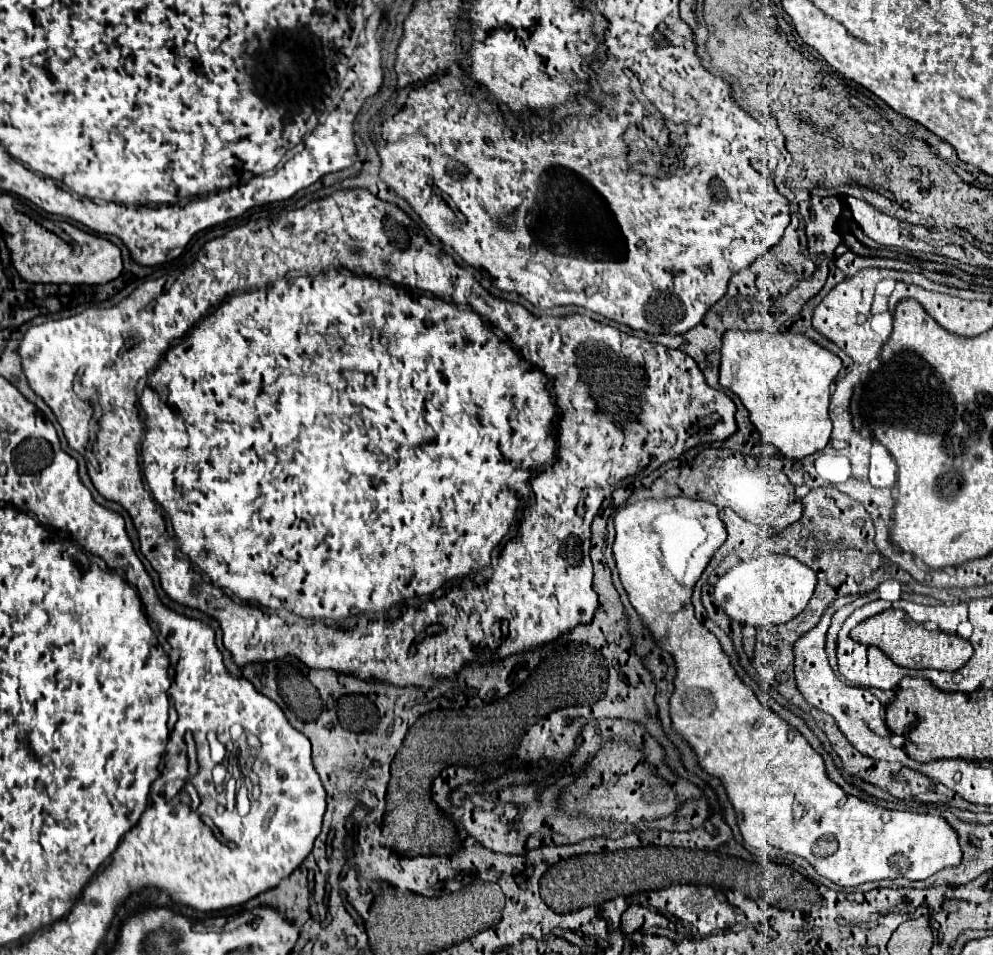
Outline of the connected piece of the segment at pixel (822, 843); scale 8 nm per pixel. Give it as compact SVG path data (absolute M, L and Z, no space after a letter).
M683 496L669 500L641 500L625 506L615 514L617 536L613 558L631 606L641 616L655 644L675 660L677 674L669 708L673 730L693 748L701 770L721 780L727 798L737 812L737 826L745 844L753 848L773 846L803 856L821 876L839 886L859 886L883 878L925 880L947 866L959 866L963 854L957 842L957 832L945 818L937 814L885 810L859 798L855 798L855 804L845 804L847 794L827 776L823 758L793 726L757 700L755 692L737 678L719 640L695 618L691 606L693 586L711 556L727 538L717 512L717 506L711 502Z

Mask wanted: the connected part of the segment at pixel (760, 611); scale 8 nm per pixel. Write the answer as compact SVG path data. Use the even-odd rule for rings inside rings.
M769 554L739 562L735 568L723 574L715 584L715 600L725 614L739 624L765 628L785 624L803 612L813 596L815 584L817 576L809 566L799 564L791 556Z

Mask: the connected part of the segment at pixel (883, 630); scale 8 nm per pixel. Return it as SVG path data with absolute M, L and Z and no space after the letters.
M885 610L869 620L865 620L863 624L857 624L851 630L851 638L859 644L869 644L869 646L877 646L879 650L883 650L897 666L903 668L935 668L935 670L945 670L945 672L957 672L959 668L963 668L971 654L973 654L973 646L957 636L957 634L947 634L941 630L925 630L923 624L911 620L903 610Z

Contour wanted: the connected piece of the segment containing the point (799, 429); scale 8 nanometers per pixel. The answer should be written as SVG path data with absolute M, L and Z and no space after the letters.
M727 330L723 334L721 346L721 368L719 368L719 384L725 390L731 390L739 396L743 406L749 410L749 420L759 430L761 438L779 448L787 458L805 458L813 452L823 450L831 436L831 420L829 420L829 398L831 398L831 382L841 370L841 358L833 352L821 348L813 340L803 334L771 334L771 332L741 332Z

